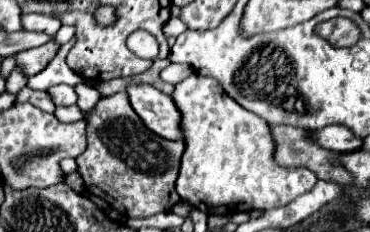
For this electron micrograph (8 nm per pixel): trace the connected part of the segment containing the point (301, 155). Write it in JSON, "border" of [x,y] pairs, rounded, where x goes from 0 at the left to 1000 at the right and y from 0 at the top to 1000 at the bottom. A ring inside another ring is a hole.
{"border":[[[732,543],[749,629],[749,690],[759,716],[830,716],[857,741],[857,767],[911,776],[916,793],[949,802],[954,759],[922,707],[922,655],[862,638],[835,603],[835,569],[792,543]]]}

